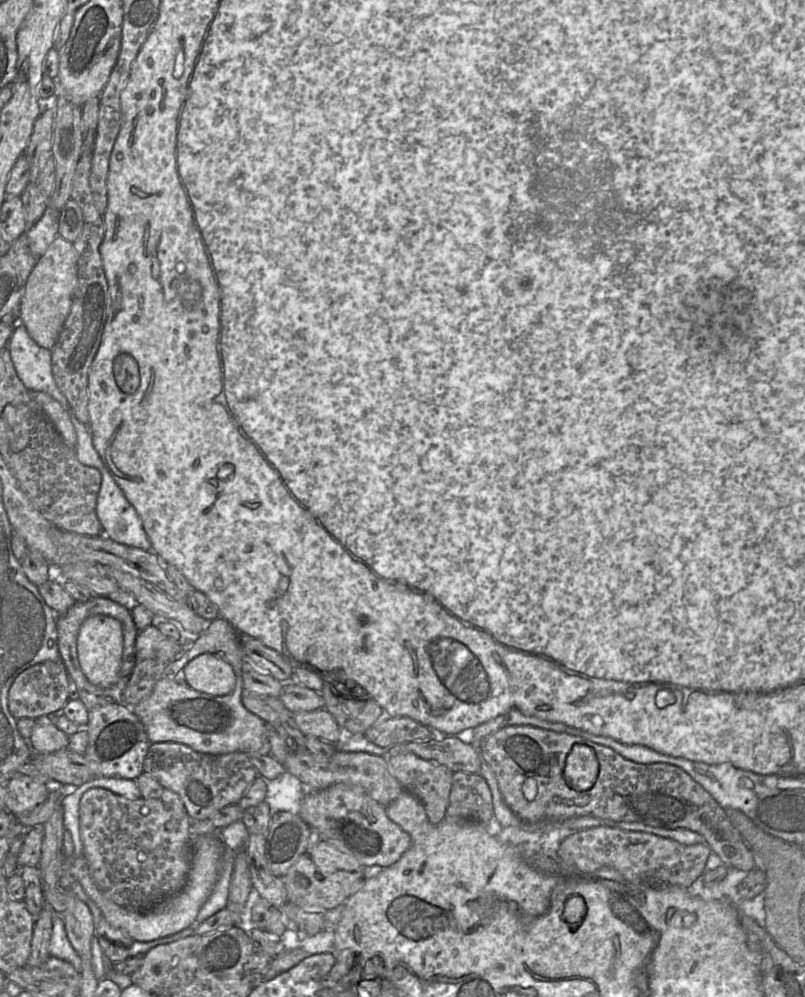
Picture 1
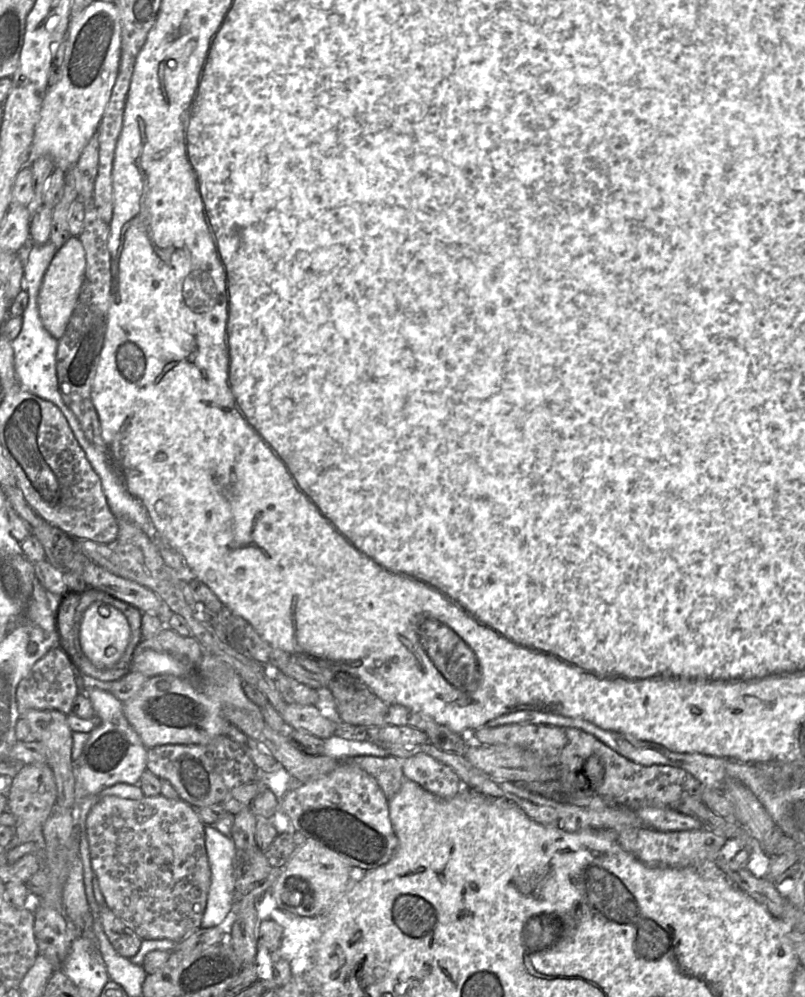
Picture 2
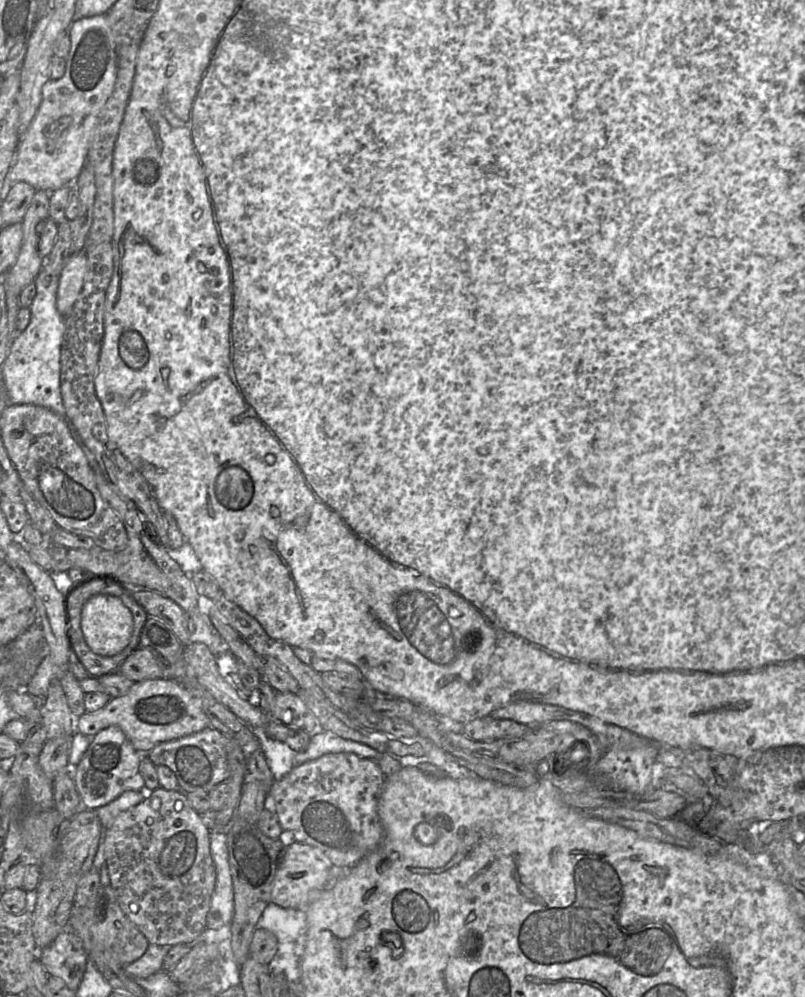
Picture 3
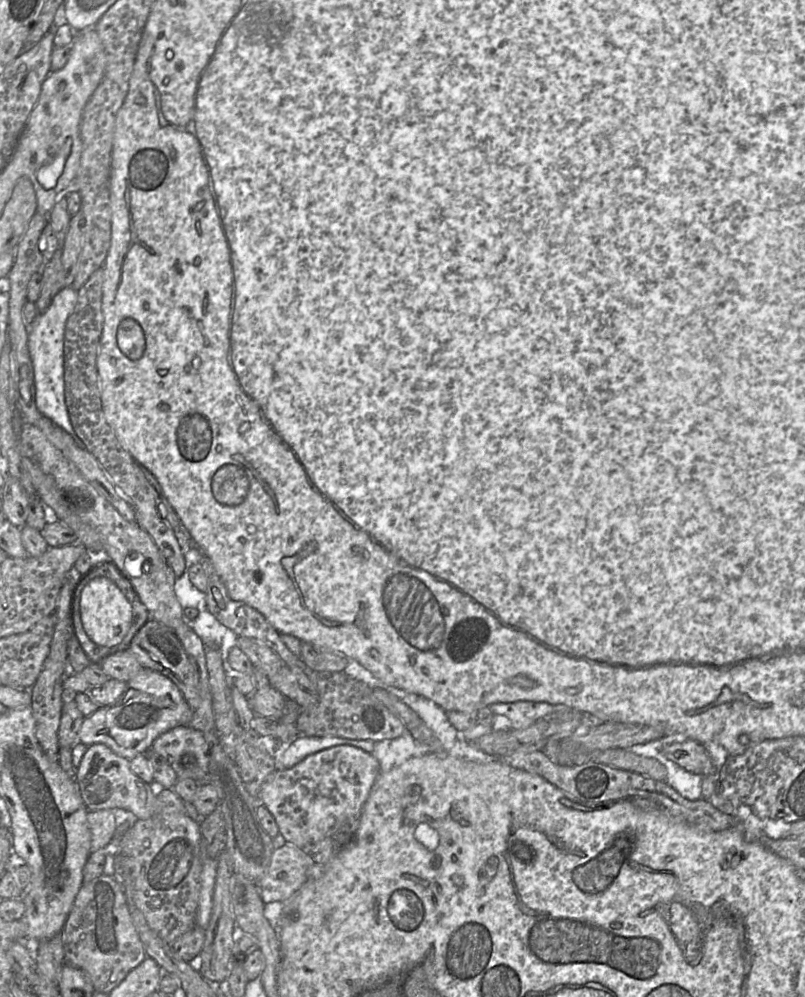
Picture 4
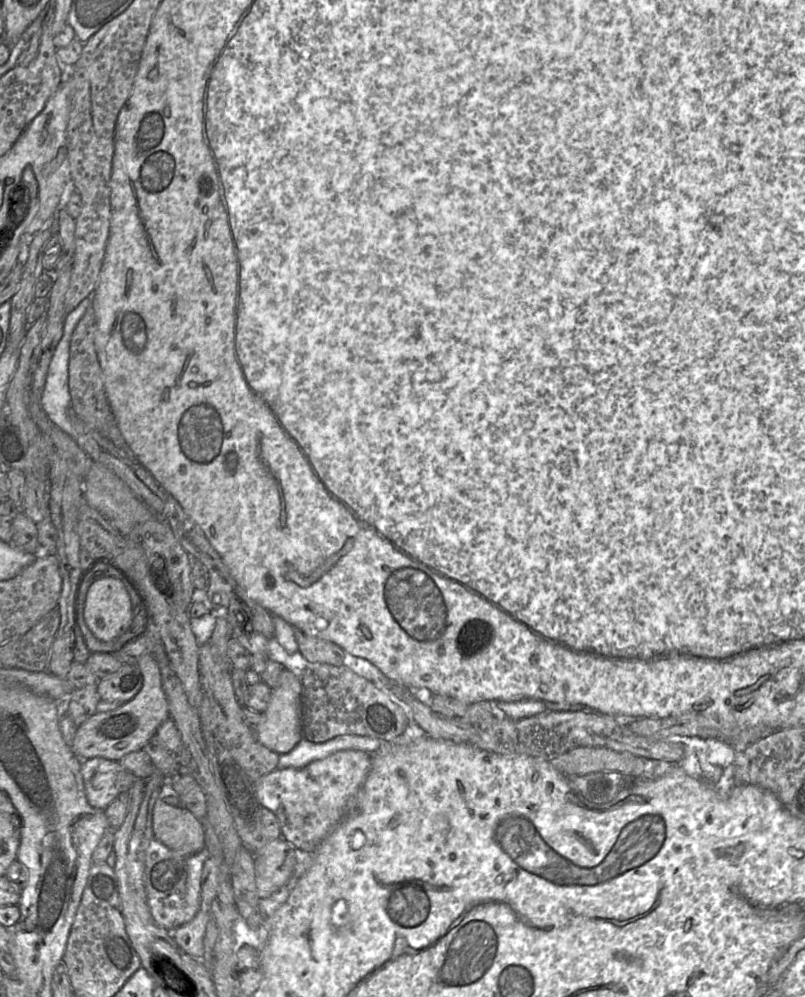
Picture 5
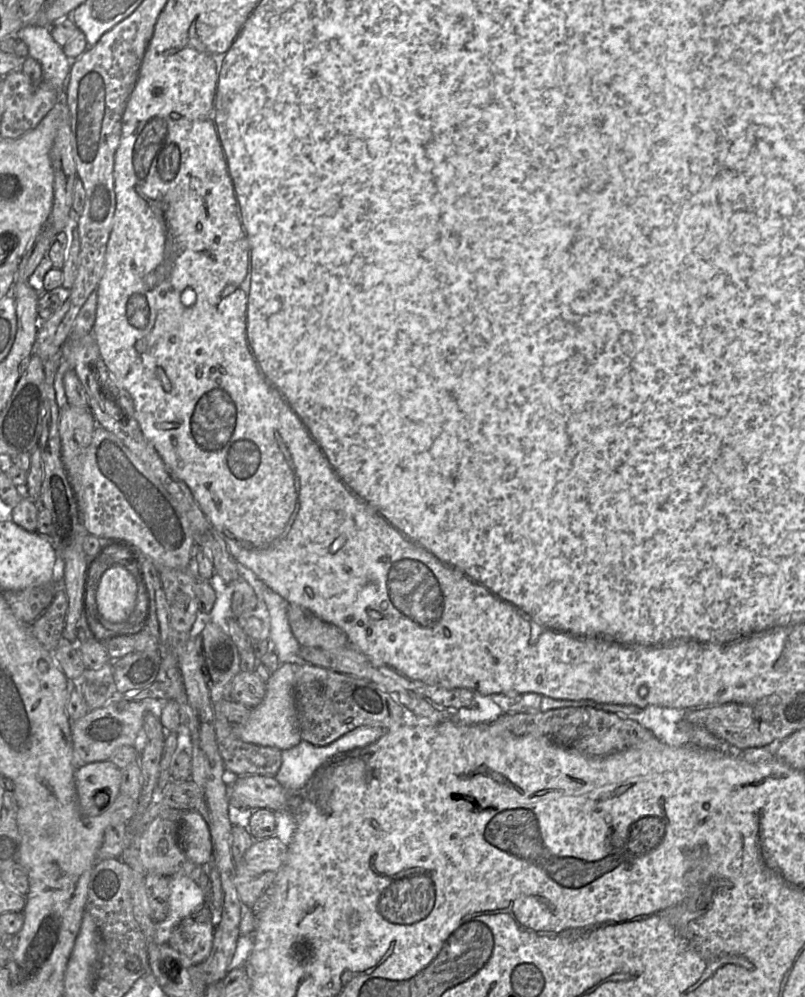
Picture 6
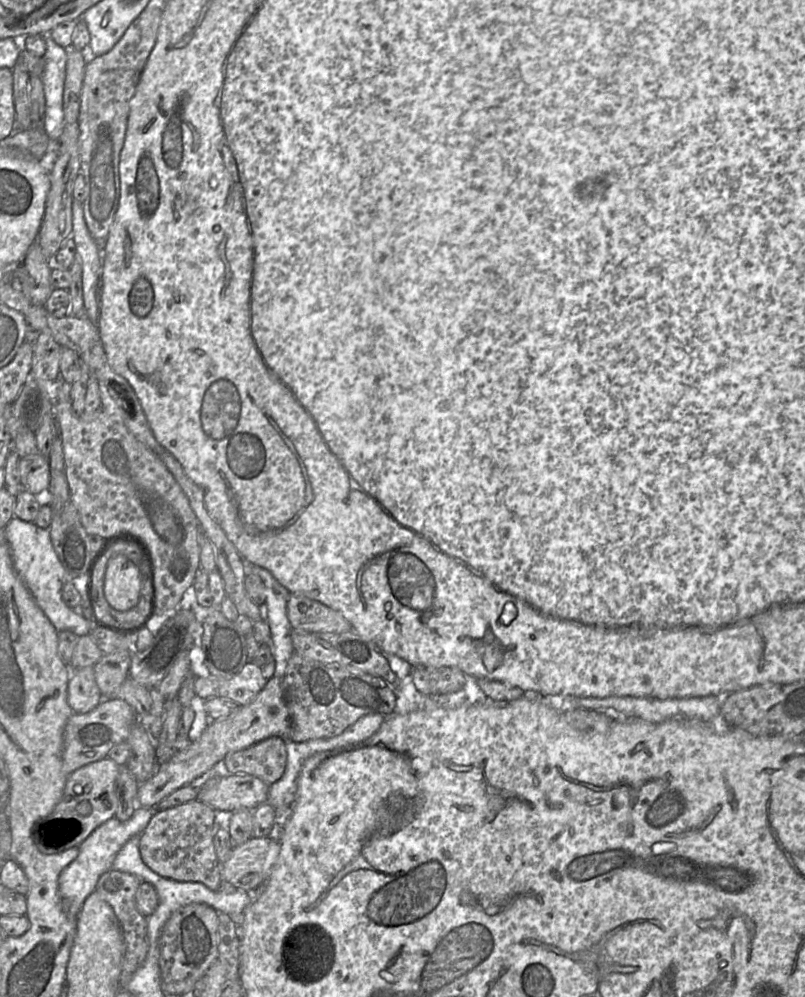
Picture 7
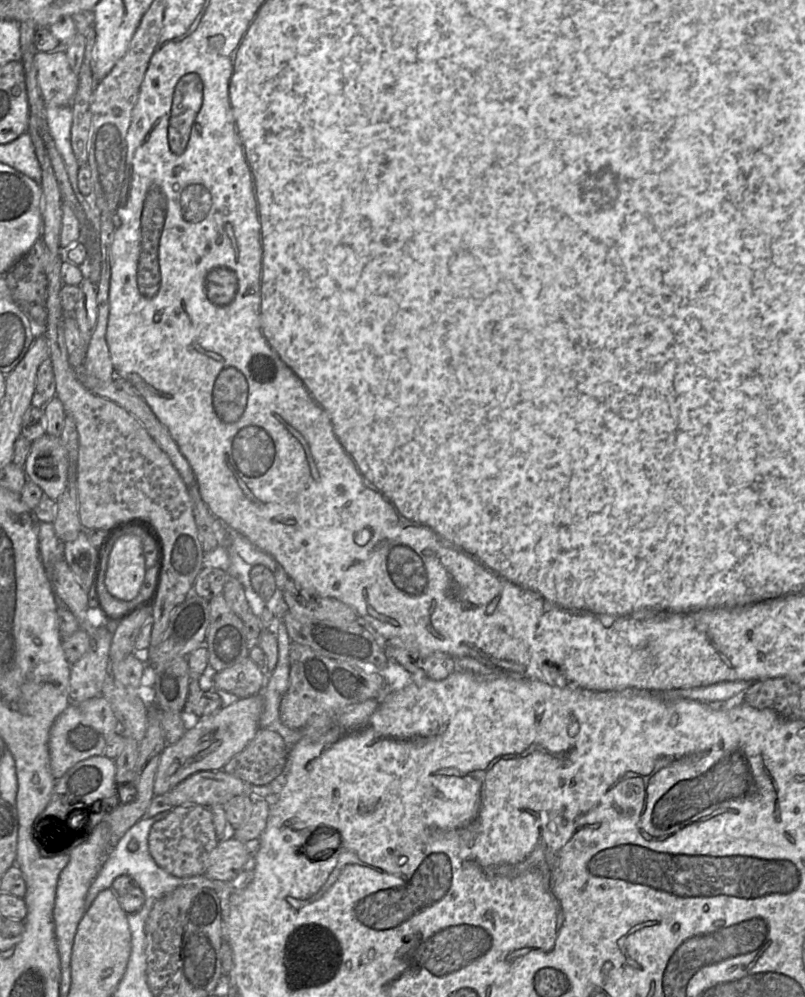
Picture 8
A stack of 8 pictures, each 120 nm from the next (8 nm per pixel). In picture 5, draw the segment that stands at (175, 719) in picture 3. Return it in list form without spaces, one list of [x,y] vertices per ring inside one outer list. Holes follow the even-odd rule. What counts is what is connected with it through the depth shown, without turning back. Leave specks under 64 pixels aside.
[[[144,654],[139,657],[137,666],[143,676],[143,685],[137,695],[116,709],[96,712],[78,727],[72,749],[80,760],[103,757],[120,761],[126,754],[143,749],[159,725],[170,717],[157,661],[151,654]]]

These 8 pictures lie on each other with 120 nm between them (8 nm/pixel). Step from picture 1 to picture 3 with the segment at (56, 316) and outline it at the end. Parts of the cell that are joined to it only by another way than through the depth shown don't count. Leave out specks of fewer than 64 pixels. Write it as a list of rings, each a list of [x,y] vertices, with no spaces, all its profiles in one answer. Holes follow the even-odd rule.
[[[85,251],[74,253],[63,267],[58,281],[56,308],[66,317],[82,290],[87,272],[87,256]]]

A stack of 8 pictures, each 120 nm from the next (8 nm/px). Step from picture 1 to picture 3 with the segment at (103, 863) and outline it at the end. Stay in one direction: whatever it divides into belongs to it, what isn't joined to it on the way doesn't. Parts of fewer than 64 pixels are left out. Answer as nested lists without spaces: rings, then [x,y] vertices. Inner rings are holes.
[[[158,787],[145,793],[139,804],[121,812],[103,832],[105,863],[120,908],[149,944],[173,946],[203,937],[215,887],[216,870],[210,855],[210,830],[191,807],[186,794]]]

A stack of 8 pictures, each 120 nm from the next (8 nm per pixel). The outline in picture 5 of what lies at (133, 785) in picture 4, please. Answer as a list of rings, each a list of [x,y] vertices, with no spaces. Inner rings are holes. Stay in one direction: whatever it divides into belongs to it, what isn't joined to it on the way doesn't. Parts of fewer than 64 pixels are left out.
[[[103,757],[83,760],[80,772],[90,806],[104,810],[122,792],[129,792],[138,779],[119,761]],[[157,799],[153,807],[154,838],[184,856],[191,856],[205,847],[201,822],[186,808],[170,806]]]

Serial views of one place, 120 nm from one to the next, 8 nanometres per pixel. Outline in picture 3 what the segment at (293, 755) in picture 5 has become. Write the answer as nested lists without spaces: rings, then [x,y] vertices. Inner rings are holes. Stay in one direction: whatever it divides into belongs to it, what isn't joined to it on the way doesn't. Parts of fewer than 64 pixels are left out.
[[[318,730],[311,734],[308,747],[295,754],[294,766],[315,760],[325,754],[344,752],[374,760],[381,755],[377,750],[364,743],[342,738],[331,731]]]

